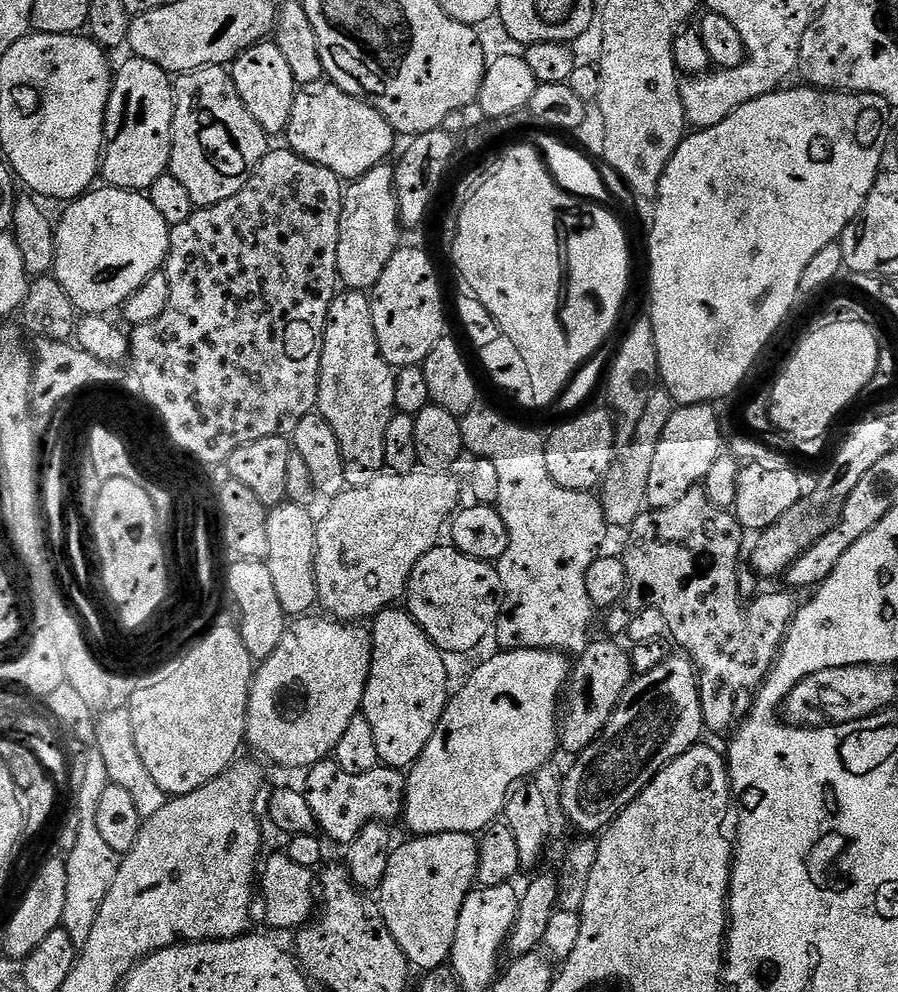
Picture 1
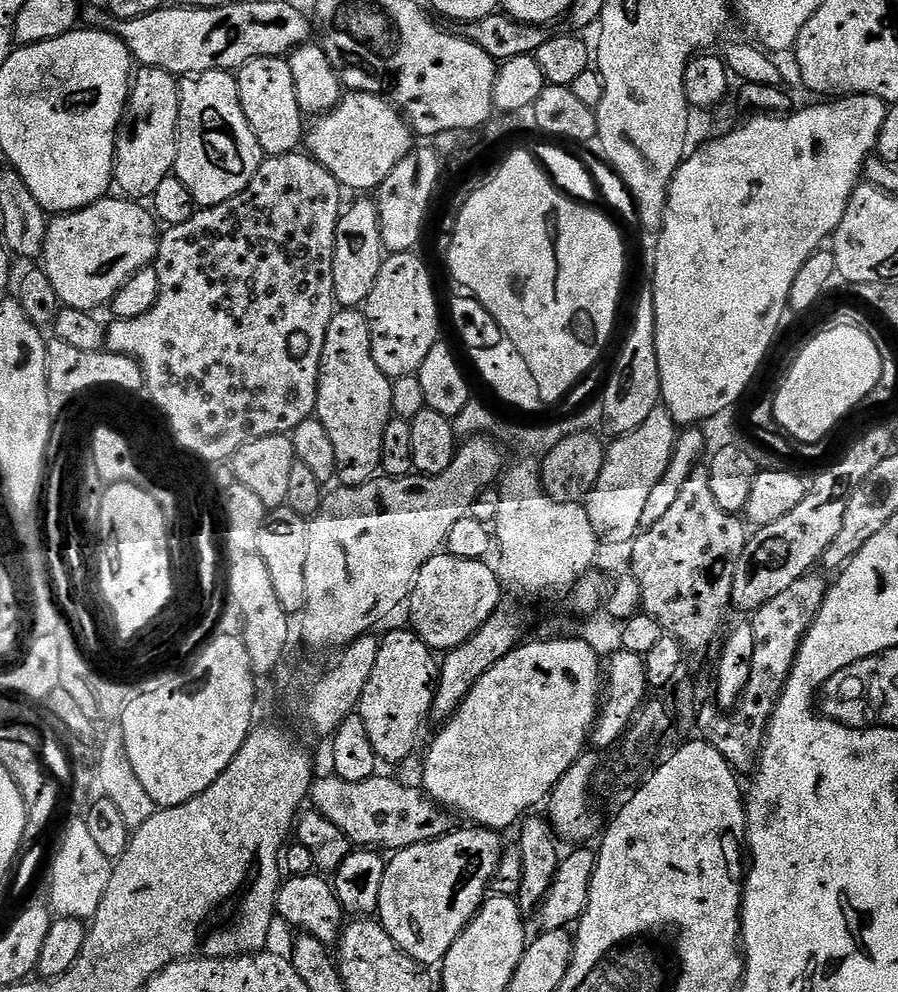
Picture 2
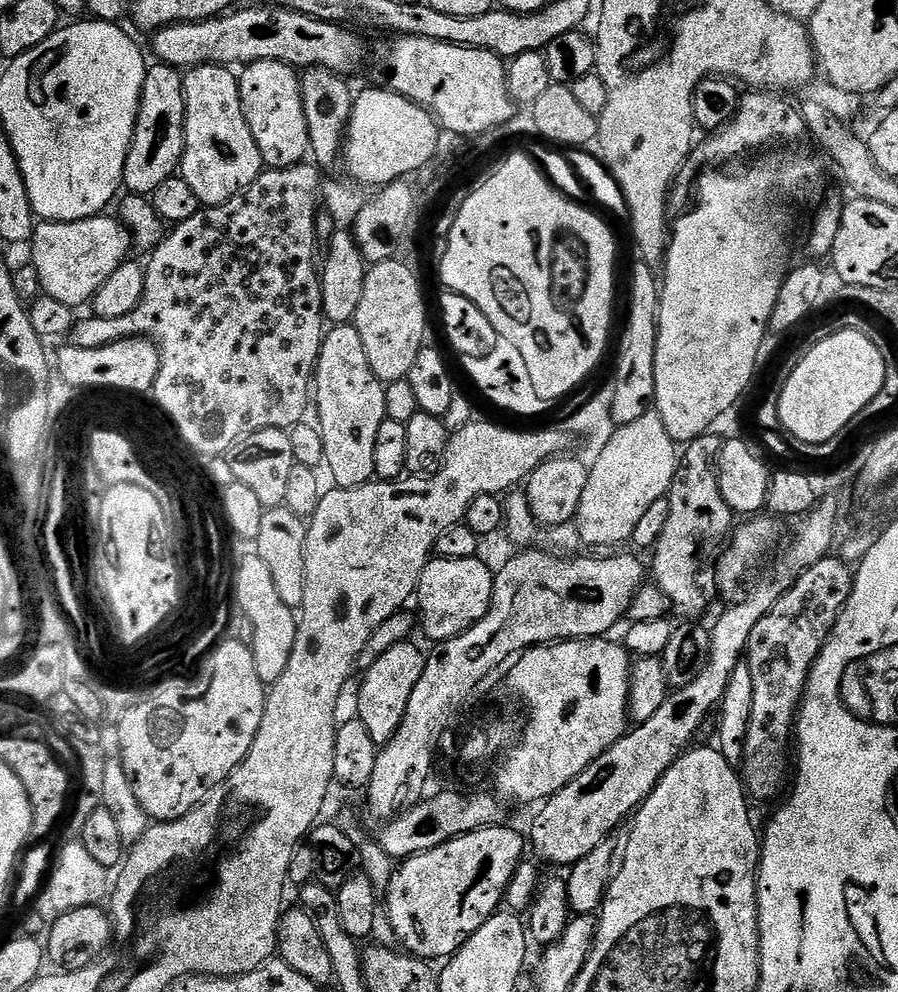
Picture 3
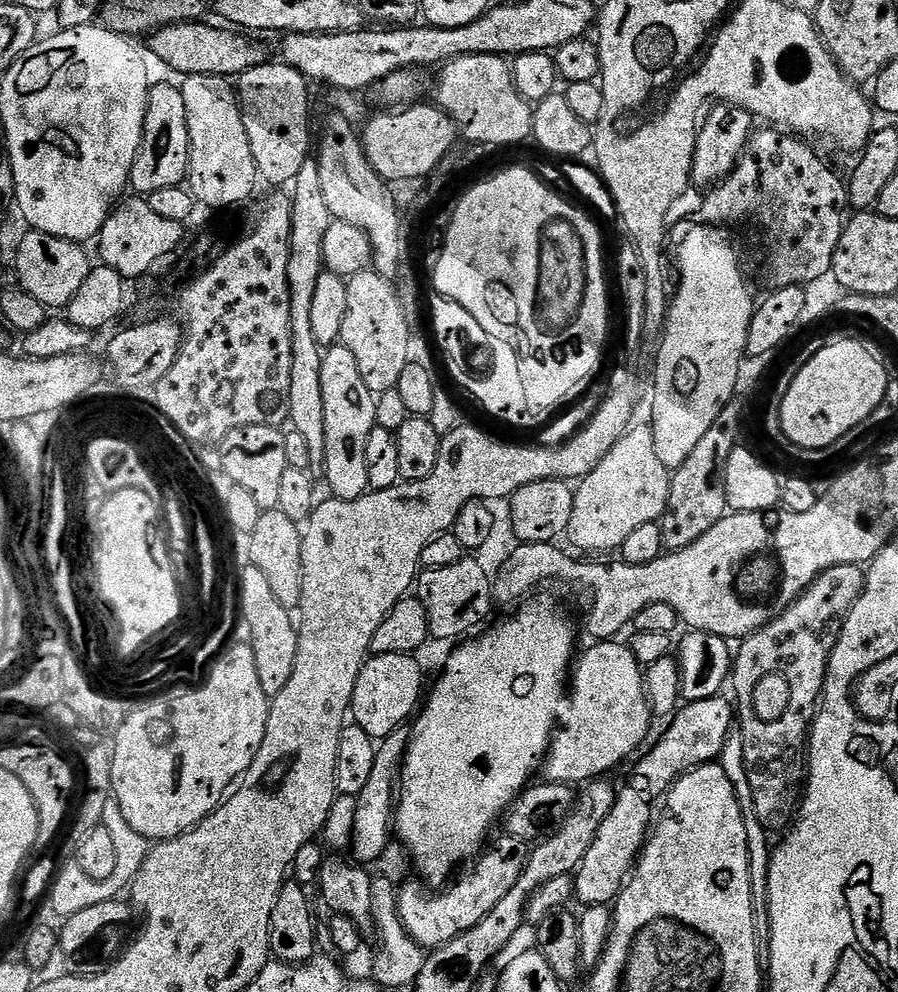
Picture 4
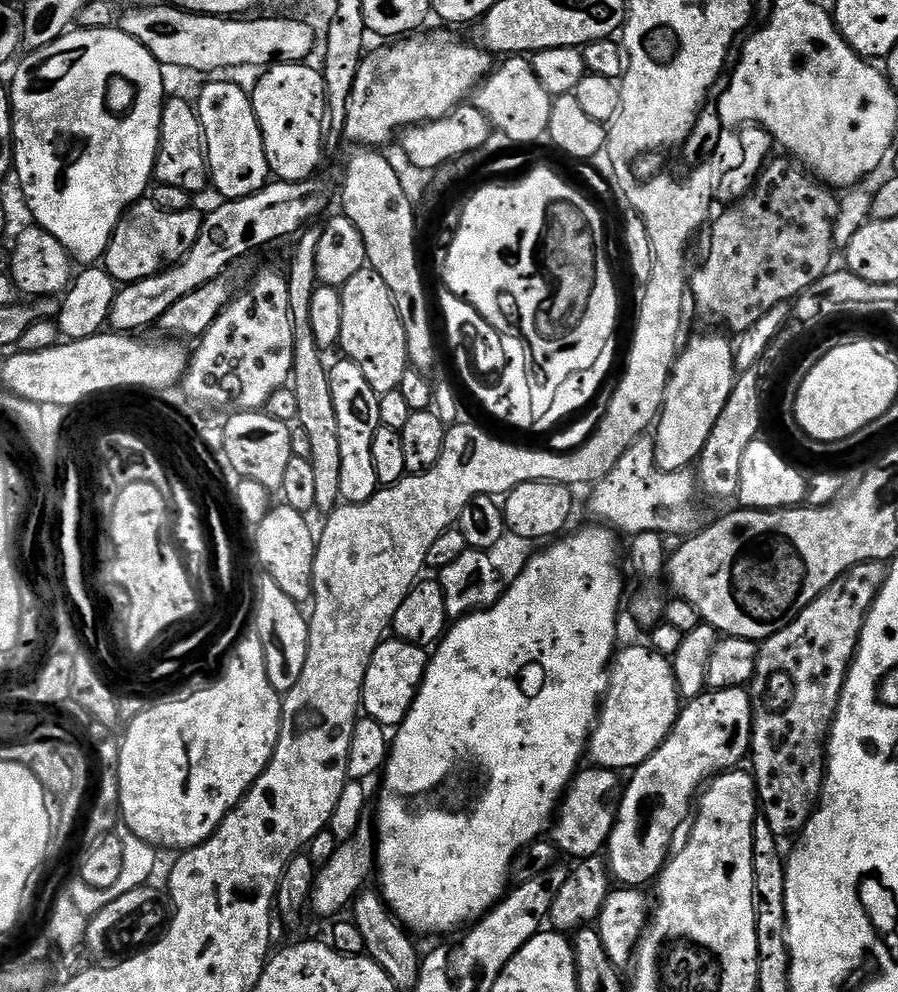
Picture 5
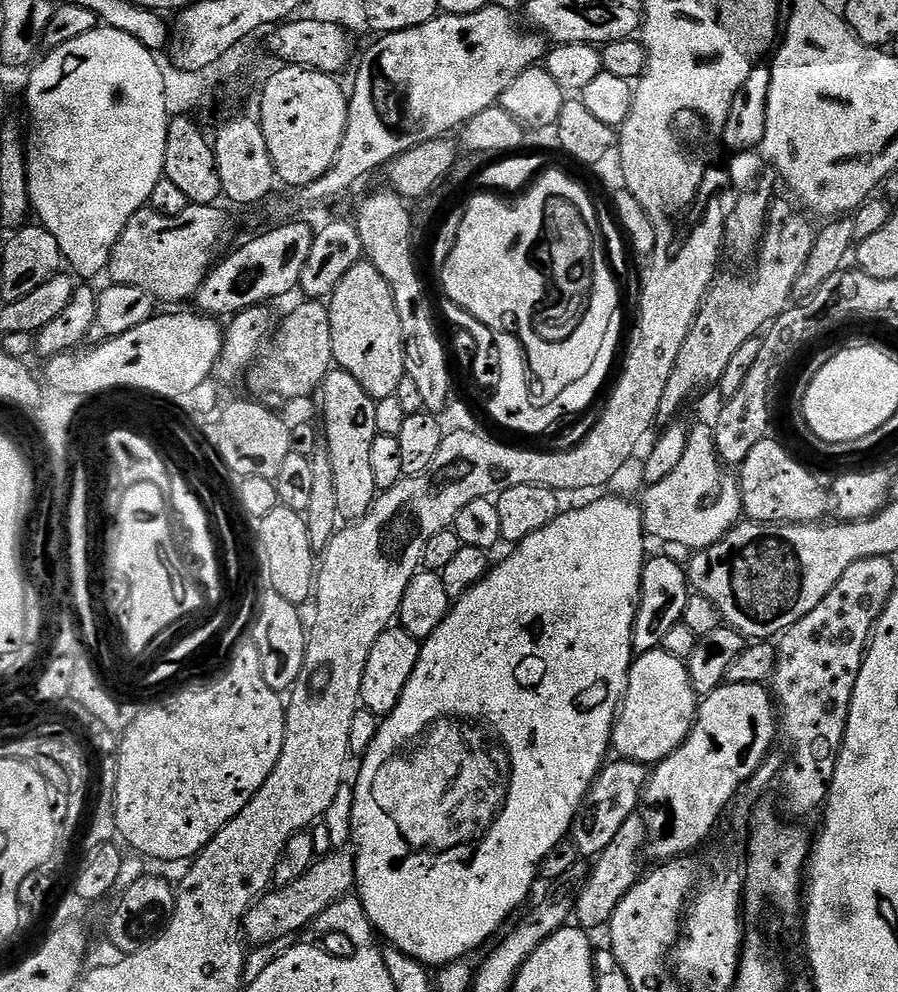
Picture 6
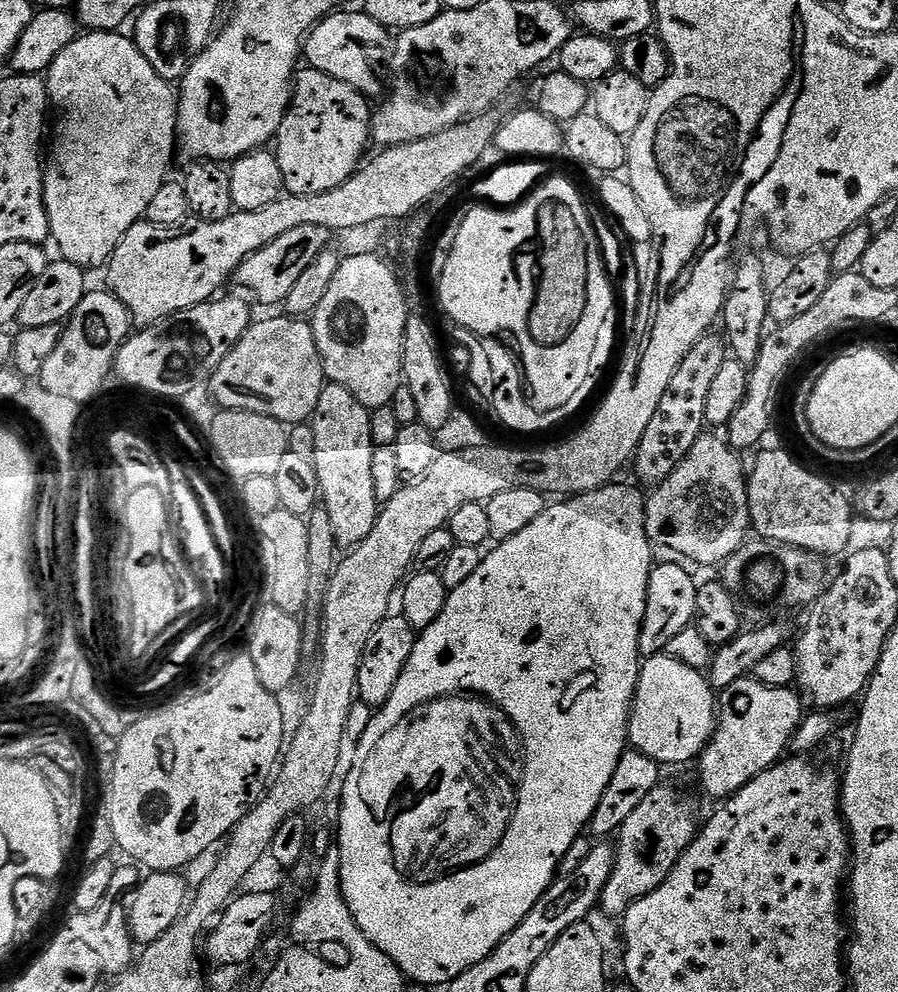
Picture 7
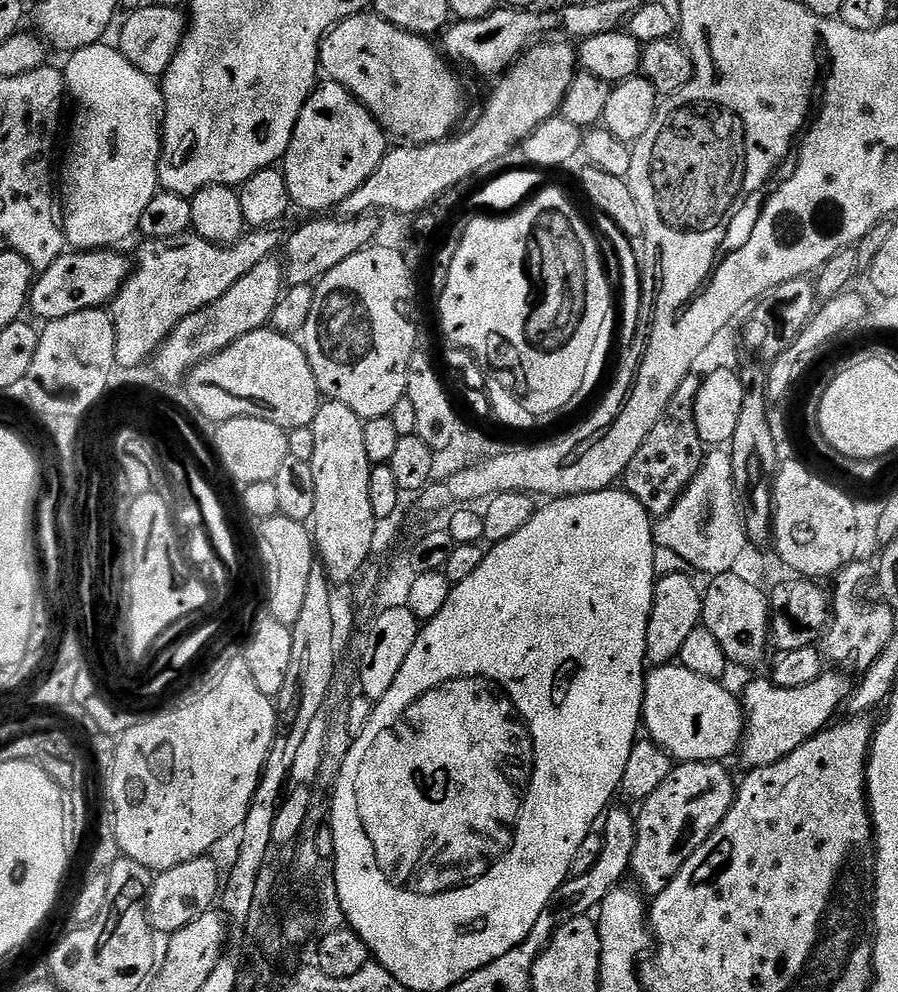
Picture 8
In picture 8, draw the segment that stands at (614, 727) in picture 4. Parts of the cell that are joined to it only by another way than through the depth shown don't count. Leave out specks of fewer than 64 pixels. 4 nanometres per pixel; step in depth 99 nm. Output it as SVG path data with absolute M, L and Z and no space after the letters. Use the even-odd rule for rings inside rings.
M676 662L653 667L647 673L644 682L644 715L642 717L642 728L646 733L647 739L653 740L658 747L664 749L672 757L673 761L676 762L724 762L727 761L727 756L735 757L744 738L746 721L744 719L744 709L741 701L738 699L737 693L735 696L730 689L723 688L724 686L721 681L702 678L702 674L693 674L691 670L681 668L679 663Z

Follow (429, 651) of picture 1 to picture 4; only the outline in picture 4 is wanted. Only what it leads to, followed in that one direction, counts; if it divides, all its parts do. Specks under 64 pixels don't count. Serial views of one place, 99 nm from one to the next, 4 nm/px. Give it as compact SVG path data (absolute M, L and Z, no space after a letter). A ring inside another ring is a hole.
M381 652L365 662L354 688L350 712L355 723L374 738L383 738L394 729L405 727L421 707L426 684L424 688L424 668L416 658L407 652Z

